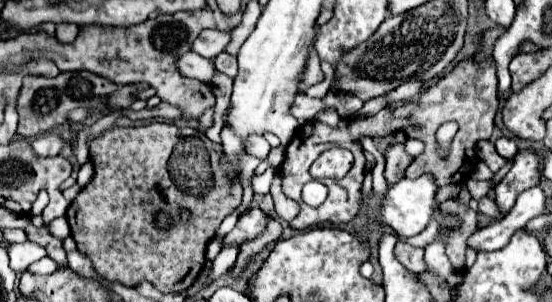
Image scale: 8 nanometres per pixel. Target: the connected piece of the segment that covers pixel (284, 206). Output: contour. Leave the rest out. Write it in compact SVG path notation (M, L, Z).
M275 168L276 178L274 178L274 182L272 182L272 188L270 188L270 194L272 194L272 200L274 200L274 206L276 206L276 214L282 218L282 220L286 220L286 222L292 222L294 218L296 218L296 214L298 214L298 202L294 202L294 200L290 200L290 198L286 198L284 196L284 192L280 190L280 173L279 169Z

